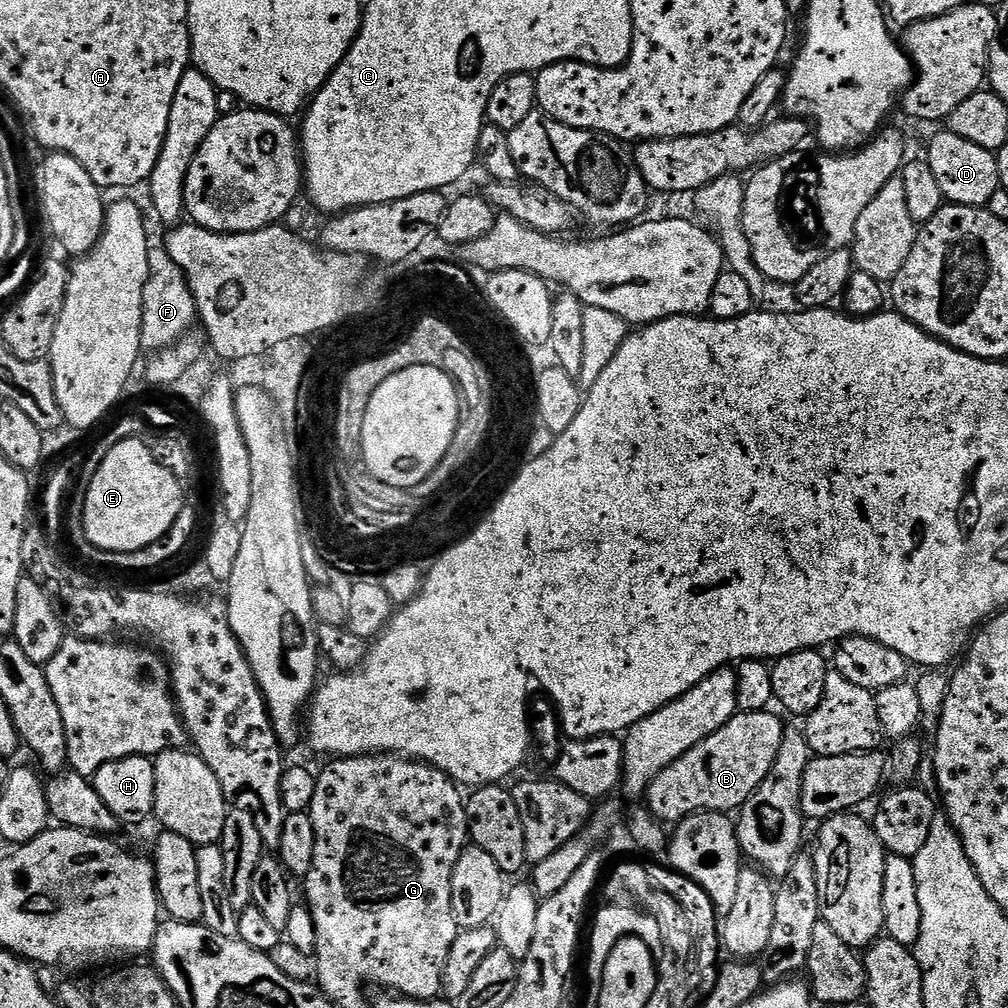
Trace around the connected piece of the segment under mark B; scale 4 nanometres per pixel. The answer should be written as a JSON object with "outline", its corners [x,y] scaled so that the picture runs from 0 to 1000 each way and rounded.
{"outline":[[[766,704],[731,705],[720,720],[681,744],[677,752],[665,756],[665,760],[645,776],[641,787],[642,805],[656,817],[670,819],[690,806],[726,808],[737,802],[760,768],[764,768],[768,752],[772,752],[772,740],[776,740],[780,718],[768,707]]]}

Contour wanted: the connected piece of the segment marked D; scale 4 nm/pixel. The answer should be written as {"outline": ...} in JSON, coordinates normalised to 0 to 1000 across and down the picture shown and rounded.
{"outline":[[[934,129],[924,139],[919,162],[923,164],[931,185],[935,186],[937,196],[943,202],[963,206],[979,205],[988,190],[991,191],[992,178],[987,152],[968,145],[945,131]]]}

